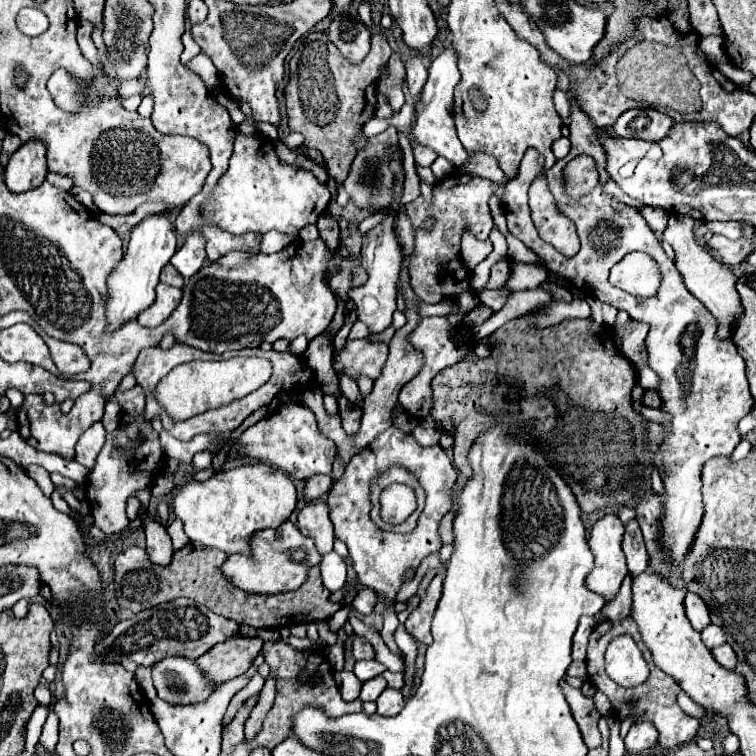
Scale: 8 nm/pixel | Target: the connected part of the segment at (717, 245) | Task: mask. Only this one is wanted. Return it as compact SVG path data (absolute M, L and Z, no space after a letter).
M712 236L708 240L708 246L720 254L724 264L738 264L742 262L752 250L754 250L754 238L740 238L740 240L728 240L724 236Z

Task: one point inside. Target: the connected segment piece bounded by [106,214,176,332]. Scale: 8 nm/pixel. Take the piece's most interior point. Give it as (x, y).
(131, 285)

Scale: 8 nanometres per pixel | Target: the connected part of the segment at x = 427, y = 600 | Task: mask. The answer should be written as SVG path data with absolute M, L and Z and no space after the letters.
M438 574L434 576L434 580L430 582L428 590L426 590L426 596L420 600L418 608L412 612L412 618L406 620L406 630L422 644L432 644L432 634L430 634L430 622L432 622L432 616L434 616L434 610L438 606L438 600L442 596L442 582L444 582L444 576Z

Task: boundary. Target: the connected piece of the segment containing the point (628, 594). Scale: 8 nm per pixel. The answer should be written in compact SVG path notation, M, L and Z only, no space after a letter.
M626 576L624 582L622 582L622 588L616 596L616 600L610 600L604 608L602 608L602 614L604 618L610 618L610 620L624 620L628 614L630 614L630 604L632 604L632 576Z

